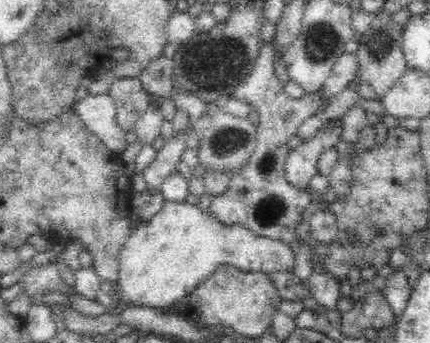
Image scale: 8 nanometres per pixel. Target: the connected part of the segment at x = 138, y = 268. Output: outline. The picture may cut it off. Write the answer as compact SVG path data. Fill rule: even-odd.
M166 202L162 210L156 212L152 218L138 220L138 226L130 230L126 242L120 248L118 278L114 282L114 288L120 298L120 308L152 306L166 310L172 304L180 302L184 296L188 296L192 290L196 290L200 282L204 282L204 278L208 278L220 266L238 266L246 272L292 272L296 266L296 256L282 240L258 236L250 228L244 228L240 224L218 222L212 210L202 212L194 204Z

